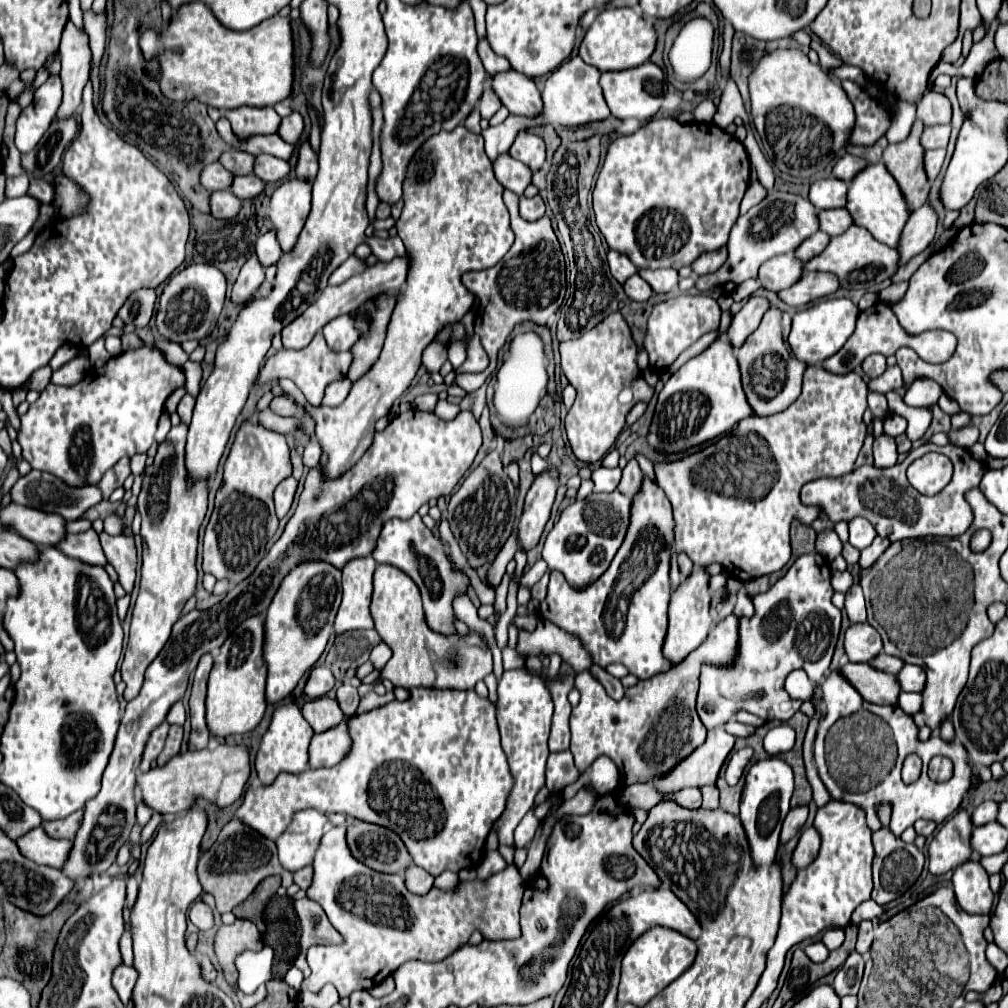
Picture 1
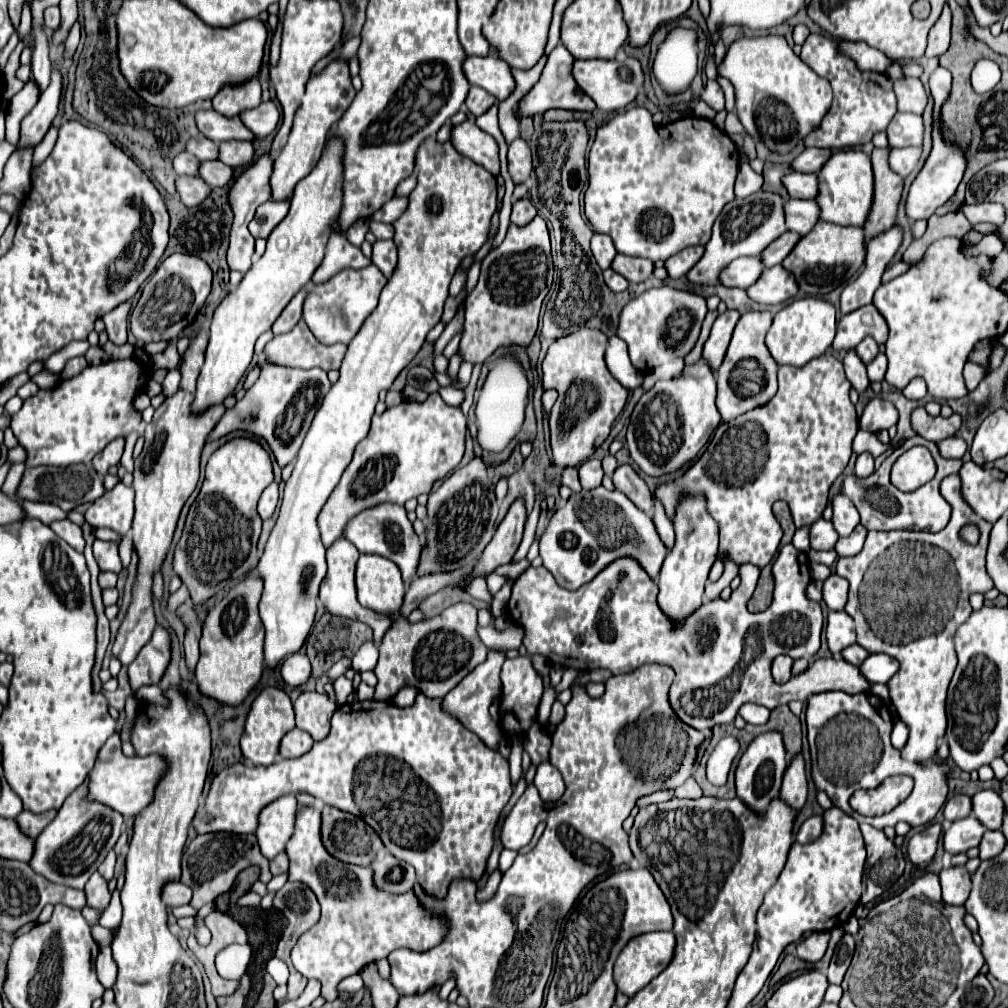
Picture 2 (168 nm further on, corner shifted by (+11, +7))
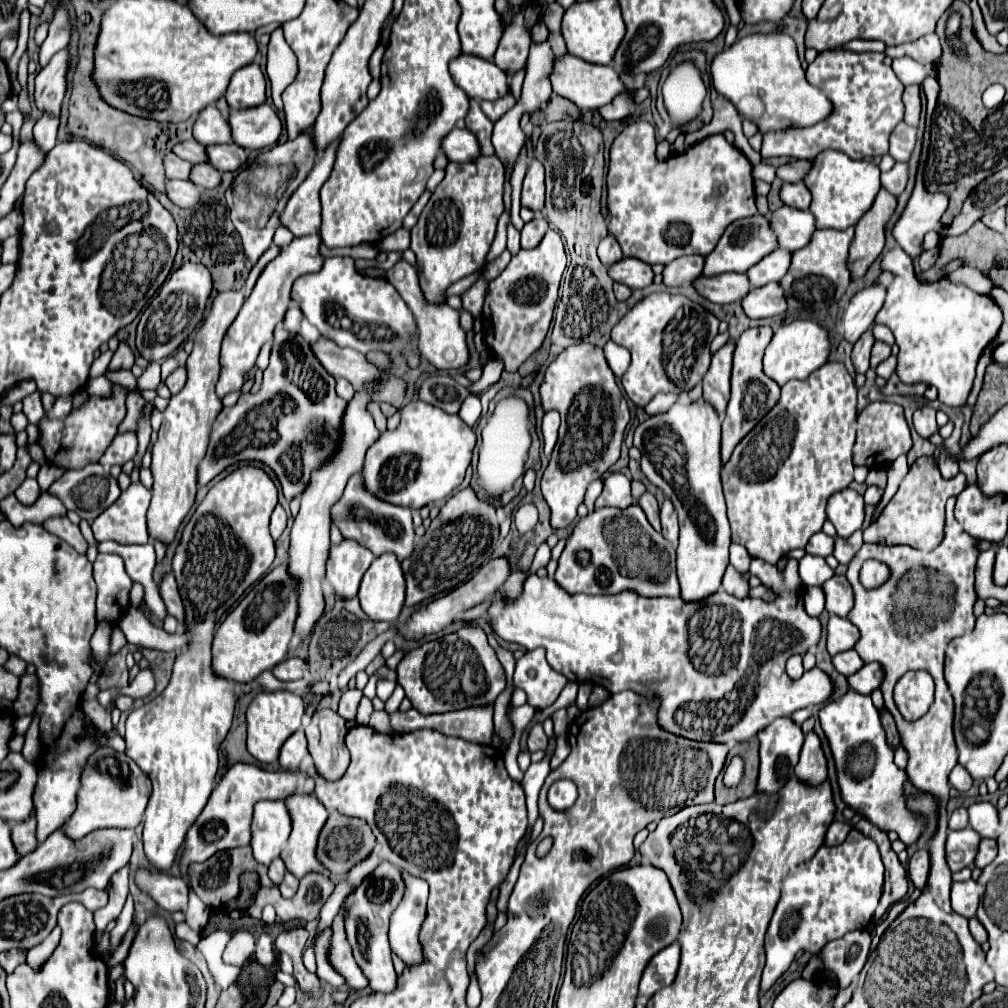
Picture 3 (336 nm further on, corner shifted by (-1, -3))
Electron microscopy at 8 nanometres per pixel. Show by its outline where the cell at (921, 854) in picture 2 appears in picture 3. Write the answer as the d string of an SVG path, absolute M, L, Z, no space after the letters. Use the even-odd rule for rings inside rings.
M926 848L914 852L914 856L910 858L910 864L908 864L908 874L910 874L910 880L914 882L916 888L926 886L928 874L930 874L930 854Z

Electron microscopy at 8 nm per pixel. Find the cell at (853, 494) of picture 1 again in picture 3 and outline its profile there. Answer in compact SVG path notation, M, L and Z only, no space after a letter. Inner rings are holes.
M922 456L906 474L894 498L882 508L880 516L864 528L864 542L874 544L908 544L918 550L932 550L944 540L944 506L950 496L960 494L966 488L966 476L960 472L946 480L940 474L934 456Z

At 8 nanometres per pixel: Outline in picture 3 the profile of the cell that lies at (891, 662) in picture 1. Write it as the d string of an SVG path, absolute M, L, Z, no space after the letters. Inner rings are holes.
M848 650L848 652L844 652L844 654L836 654L836 656L832 656L832 662L834 662L834 666L836 666L836 670L838 672L842 672L844 676L852 676L852 674L856 674L856 670L858 668L862 668L864 666L864 662L862 662L862 658L858 658L858 654L854 652L854 650Z

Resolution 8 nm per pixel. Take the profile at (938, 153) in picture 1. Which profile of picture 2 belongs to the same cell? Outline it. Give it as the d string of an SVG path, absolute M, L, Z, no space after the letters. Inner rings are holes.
M894 148L888 154L888 164L892 172L896 172L900 178L906 178L916 166L918 158L920 158L920 148Z

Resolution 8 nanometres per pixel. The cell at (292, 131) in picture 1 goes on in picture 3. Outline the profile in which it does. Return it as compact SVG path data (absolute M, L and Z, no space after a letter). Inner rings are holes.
M262 104L248 110L232 110L228 122L232 126L232 138L246 150L260 150L274 146L282 134L282 122L278 112L270 104Z

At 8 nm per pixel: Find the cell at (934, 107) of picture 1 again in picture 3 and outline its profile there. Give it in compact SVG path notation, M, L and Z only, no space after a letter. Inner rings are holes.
M906 86L906 90L904 90L904 106L906 106L904 122L910 124L910 126L918 126L920 110L922 110L920 86Z

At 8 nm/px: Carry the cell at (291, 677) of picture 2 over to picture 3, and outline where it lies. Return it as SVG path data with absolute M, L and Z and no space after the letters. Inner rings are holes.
M300 658L284 660L284 662L280 662L280 664L272 670L272 674L274 674L278 680L282 680L282 682L300 680L300 678L306 676L306 672L308 672L308 664L306 664L304 660L300 660Z

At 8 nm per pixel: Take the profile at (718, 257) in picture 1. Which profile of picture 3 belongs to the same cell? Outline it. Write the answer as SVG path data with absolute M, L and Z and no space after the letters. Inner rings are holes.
M684 256L678 258L676 262L670 262L664 268L664 284L666 286L684 286L692 284L704 268L704 258L702 256Z

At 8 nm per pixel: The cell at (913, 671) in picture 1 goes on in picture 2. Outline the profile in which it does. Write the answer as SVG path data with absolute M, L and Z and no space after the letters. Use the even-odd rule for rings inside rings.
M880 652L880 654L870 654L870 656L858 666L860 674L862 674L870 684L876 684L876 682L886 684L886 680L890 680L890 678L894 676L896 668L898 668L896 660L892 660L892 656L884 654L884 652Z

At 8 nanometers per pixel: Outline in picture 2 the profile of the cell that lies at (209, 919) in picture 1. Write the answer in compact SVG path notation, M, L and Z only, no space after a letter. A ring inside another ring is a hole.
M180 880L168 882L168 884L164 884L164 888L162 888L162 900L164 900L164 904L170 906L170 908L188 904L190 898L192 898L192 890L190 890L186 884L182 884Z

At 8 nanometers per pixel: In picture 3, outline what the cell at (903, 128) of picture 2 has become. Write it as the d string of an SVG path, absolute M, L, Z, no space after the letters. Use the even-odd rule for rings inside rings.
M900 122L892 136L890 136L890 154L898 160L898 162L908 162L912 152L914 152L914 146L916 146L916 132L918 128L914 126L908 126L906 122Z

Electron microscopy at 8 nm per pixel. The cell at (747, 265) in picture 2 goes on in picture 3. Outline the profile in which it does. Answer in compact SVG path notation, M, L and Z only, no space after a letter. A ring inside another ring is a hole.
M734 272L718 274L712 278L700 276L700 278L696 278L694 286L704 298L708 298L710 302L716 302L716 304L742 302L744 294L748 294L748 290L752 288L746 274L734 274Z

